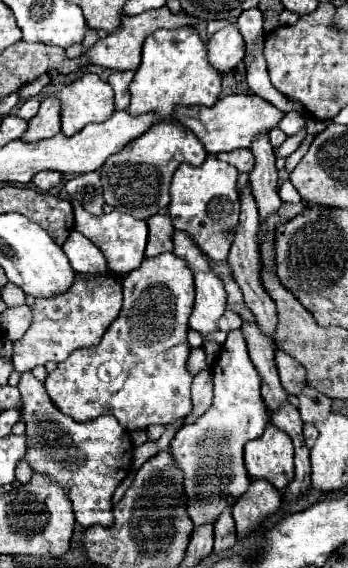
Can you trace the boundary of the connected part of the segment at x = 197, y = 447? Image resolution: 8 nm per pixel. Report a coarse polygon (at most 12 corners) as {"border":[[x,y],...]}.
{"border":[[242,331],[212,367],[212,407],[170,455],[194,527],[252,483],[244,445],[270,417]]}

